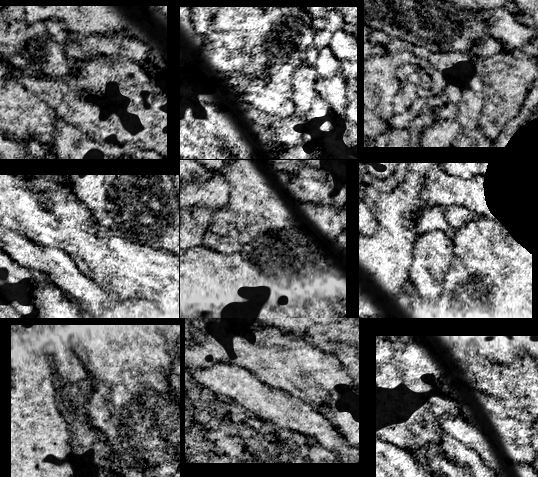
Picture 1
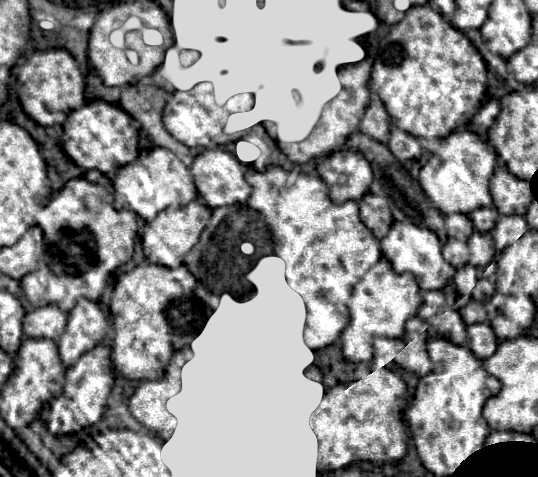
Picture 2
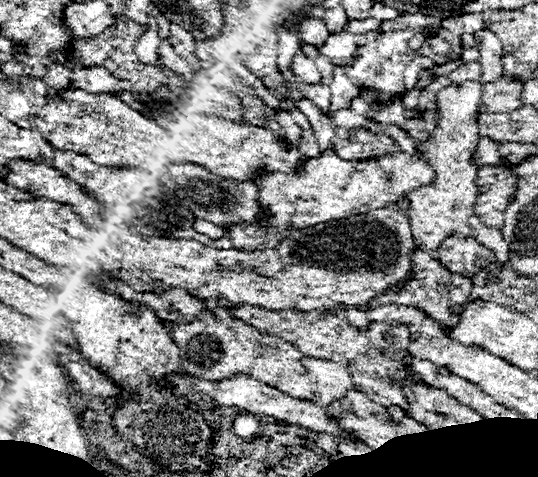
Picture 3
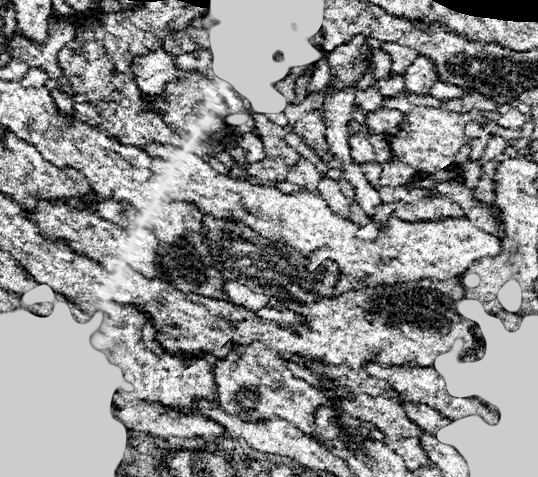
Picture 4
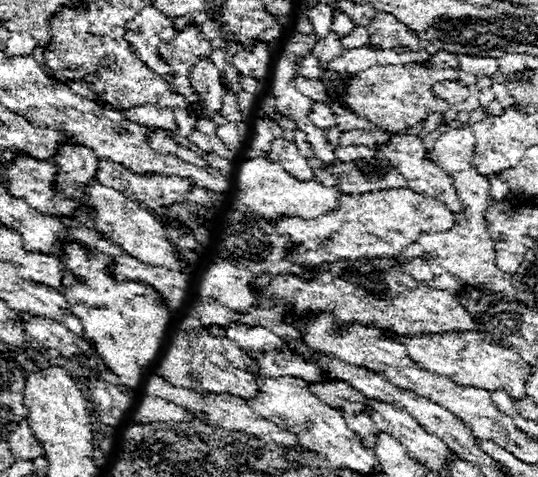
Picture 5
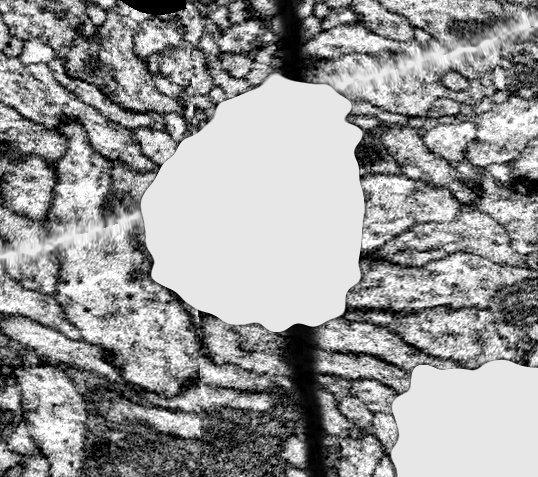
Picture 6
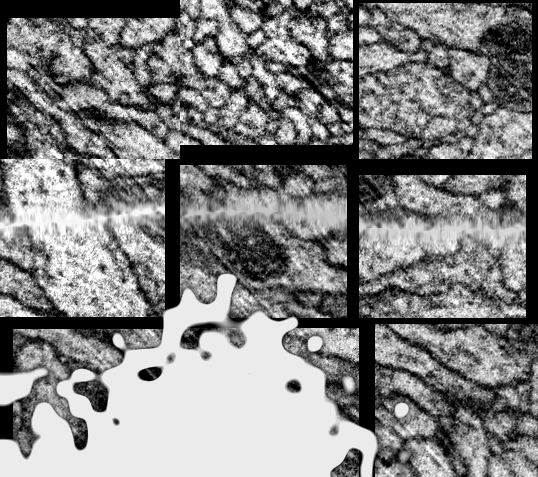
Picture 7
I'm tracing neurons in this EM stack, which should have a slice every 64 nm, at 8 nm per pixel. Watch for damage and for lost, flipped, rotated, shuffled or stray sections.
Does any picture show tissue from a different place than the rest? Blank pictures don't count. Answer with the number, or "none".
2

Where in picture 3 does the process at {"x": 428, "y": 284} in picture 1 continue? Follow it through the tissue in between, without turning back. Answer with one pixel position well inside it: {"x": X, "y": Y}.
{"x": 498, "y": 187}

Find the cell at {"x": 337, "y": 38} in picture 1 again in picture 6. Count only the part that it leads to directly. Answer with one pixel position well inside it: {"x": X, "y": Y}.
{"x": 389, "y": 24}

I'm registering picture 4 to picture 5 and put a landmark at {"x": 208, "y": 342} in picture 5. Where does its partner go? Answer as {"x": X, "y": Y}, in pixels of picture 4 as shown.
{"x": 264, "y": 364}

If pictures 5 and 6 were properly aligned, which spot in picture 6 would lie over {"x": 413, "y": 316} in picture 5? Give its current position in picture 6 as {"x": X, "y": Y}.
{"x": 413, "y": 304}

